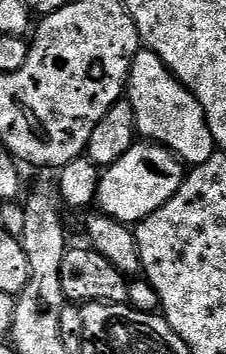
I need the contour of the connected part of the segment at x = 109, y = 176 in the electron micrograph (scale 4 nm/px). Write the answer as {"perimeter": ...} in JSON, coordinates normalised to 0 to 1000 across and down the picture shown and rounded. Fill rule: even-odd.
{"perimeter":[[[606,398],[496,472],[469,475],[438,500],[429,585],[442,599],[518,624],[593,636],[659,613],[730,568],[783,545],[819,503],[819,463],[743,415],[708,415],[664,398]]]}

